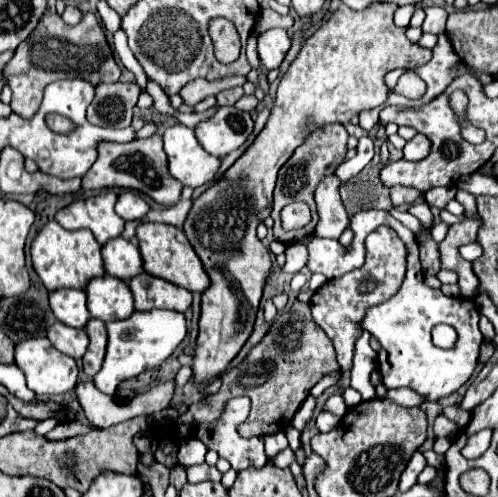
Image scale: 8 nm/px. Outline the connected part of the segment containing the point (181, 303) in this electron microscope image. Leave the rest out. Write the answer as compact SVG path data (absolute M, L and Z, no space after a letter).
M146 272L134 276L130 280L130 292L134 298L136 310L154 310L154 308L166 308L184 312L192 304L192 294L176 284L170 284L166 280L154 278Z

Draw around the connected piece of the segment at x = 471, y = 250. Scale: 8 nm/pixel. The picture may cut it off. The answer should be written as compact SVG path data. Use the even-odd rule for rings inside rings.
M472 242L472 244L464 246L464 248L460 248L460 252L462 252L462 256L464 256L468 262L474 262L476 258L482 256L482 246L476 244L476 242Z

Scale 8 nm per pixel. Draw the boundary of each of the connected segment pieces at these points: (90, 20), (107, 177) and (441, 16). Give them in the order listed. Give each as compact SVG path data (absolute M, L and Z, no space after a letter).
M46 14L36 30L20 44L14 58L2 70L4 84L12 90L12 112L24 118L32 118L40 108L40 94L44 86L54 80L80 78L98 86L100 82L116 82L120 78L120 68L114 62L112 48L104 38L104 30L96 14L84 14L82 22L76 26L64 24L58 14Z
M160 136L132 140L126 144L102 144L98 150L100 150L98 160L82 176L84 190L102 190L102 188L118 186L118 188L138 190L162 206L172 206L178 202L180 192L182 192L182 184L178 184L166 168L166 152L162 148Z
M426 6L424 12L426 12L426 18L424 18L422 30L430 32L430 34L444 32L444 28L446 28L446 16L448 16L446 10L438 8L438 6Z

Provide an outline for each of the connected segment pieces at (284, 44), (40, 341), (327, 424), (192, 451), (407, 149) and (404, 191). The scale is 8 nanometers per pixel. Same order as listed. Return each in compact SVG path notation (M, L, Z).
M272 28L258 36L258 58L262 66L266 66L268 70L280 66L288 48L290 48L290 38L282 28Z
M30 338L30 340L18 342L14 348L14 364L24 372L28 388L40 398L46 398L52 394L64 394L76 386L76 378L78 378L76 360L58 352L48 338Z
M322 412L318 418L316 418L316 428L320 432L330 432L334 426L338 426L340 418L334 416L334 414L328 414L328 412Z
M186 438L180 442L178 448L178 464L182 466L192 466L192 464L202 464L206 456L206 446L200 440Z
M416 134L406 146L404 146L404 158L406 160L422 160L426 158L430 152L430 142L422 136L422 134Z
M392 186L390 194L392 194L392 204L394 204L394 206L412 204L412 202L416 202L416 200L422 196L418 190L408 188L408 186Z

